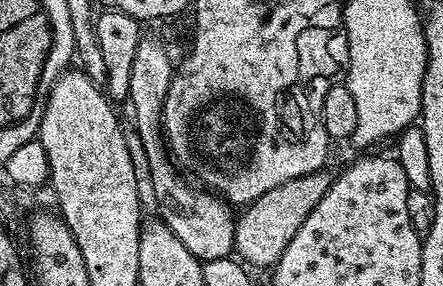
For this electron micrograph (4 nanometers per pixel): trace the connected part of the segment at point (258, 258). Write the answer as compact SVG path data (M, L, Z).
M328 170L311 172L302 178L290 178L290 182L282 182L282 186L274 186L274 190L262 194L262 198L247 205L241 211L244 213L239 213L236 221L235 255L253 269L271 269L279 262L286 246L290 246L294 234L298 234L302 222L306 222L310 210L318 206L318 202L332 185L333 179L333 173L328 173Z

